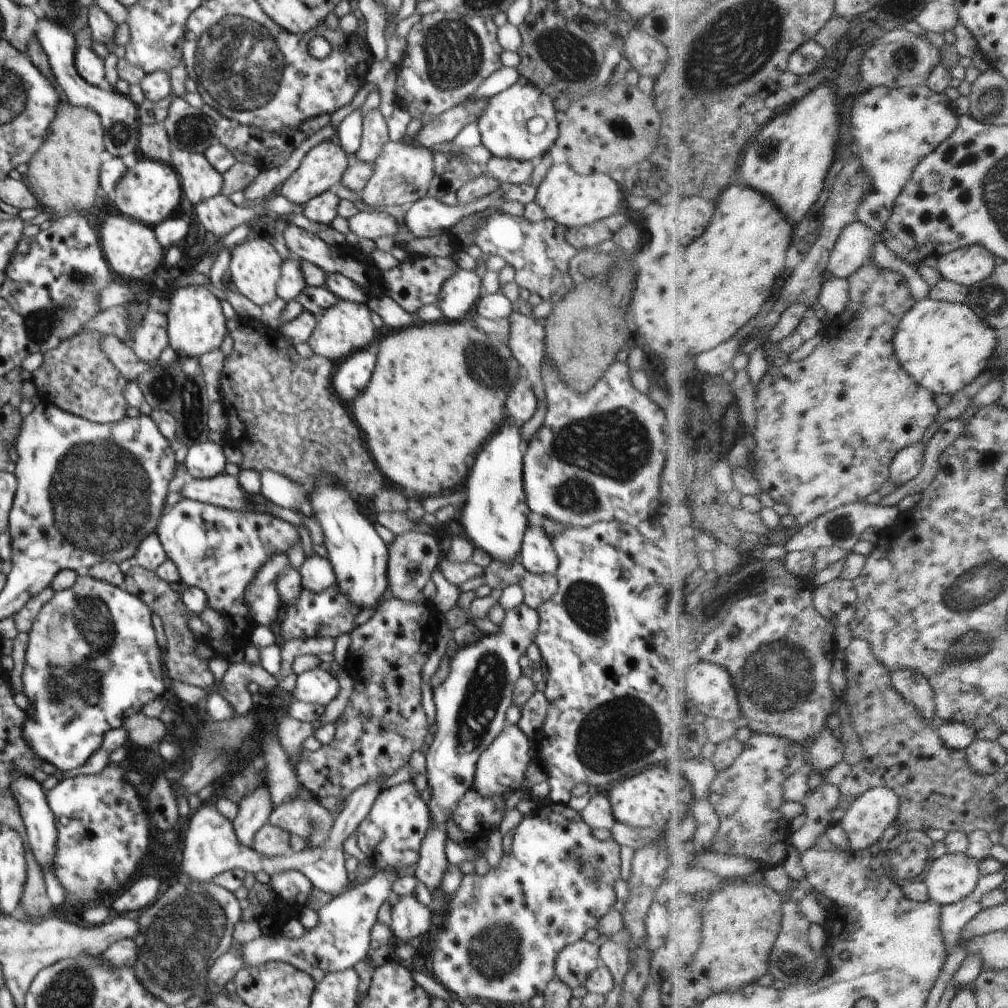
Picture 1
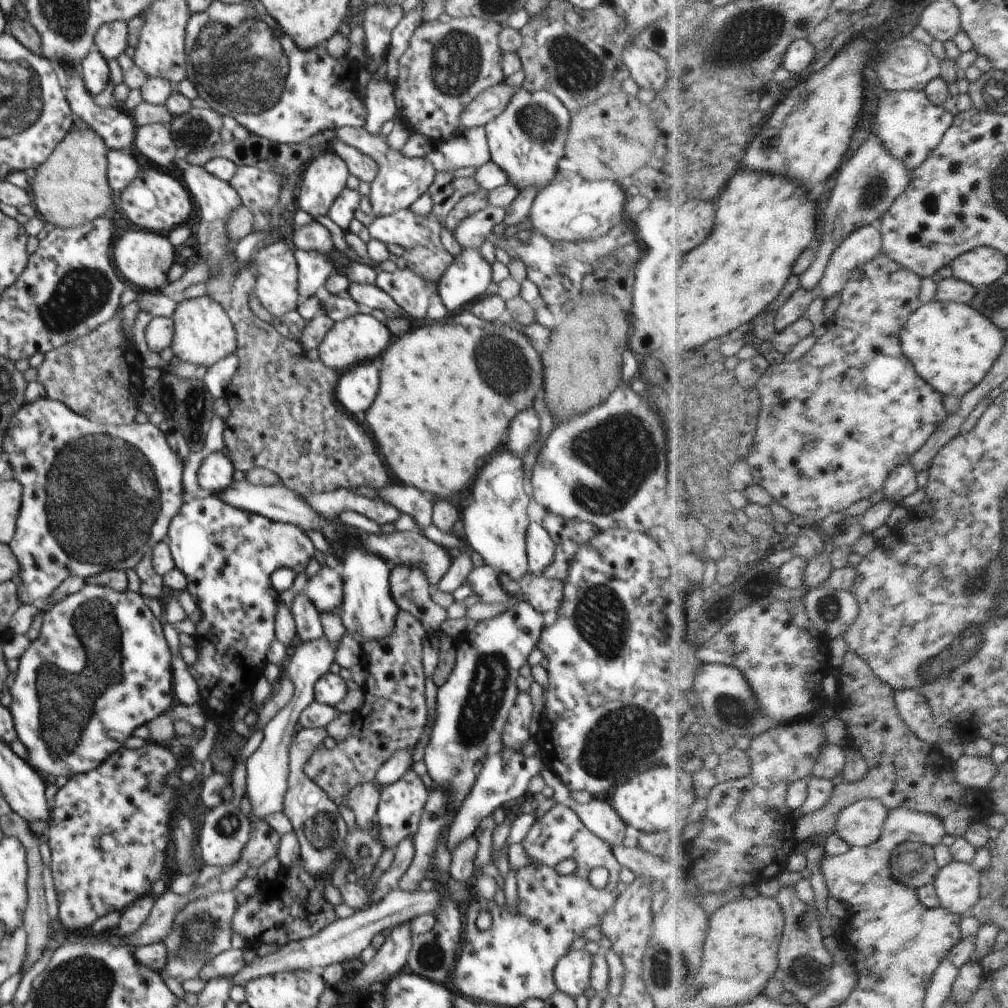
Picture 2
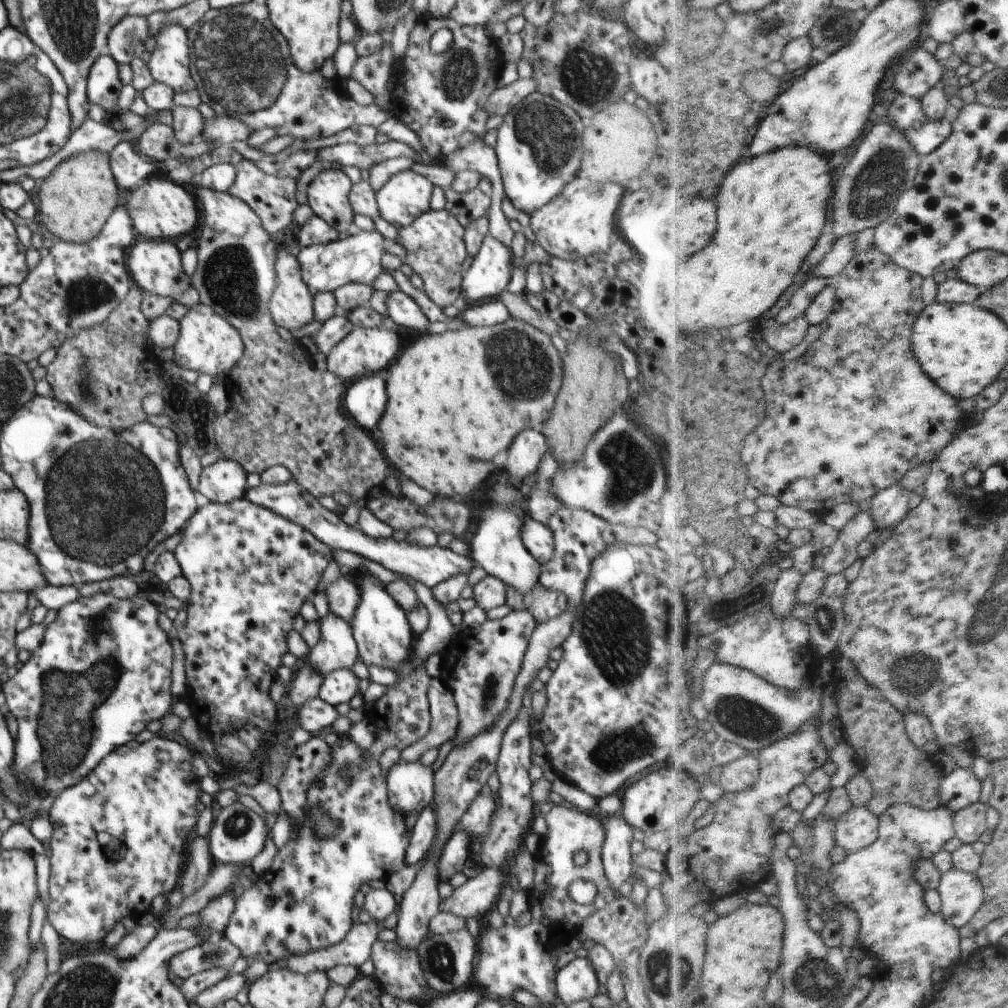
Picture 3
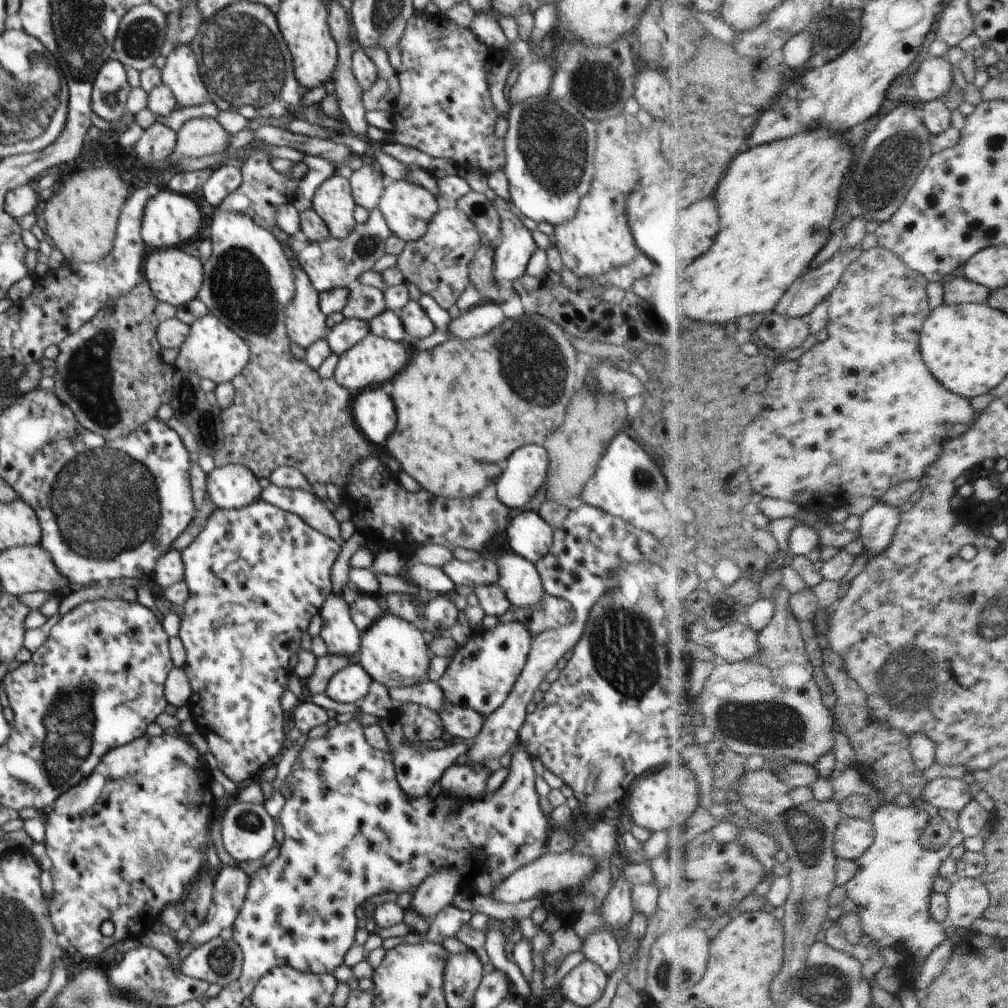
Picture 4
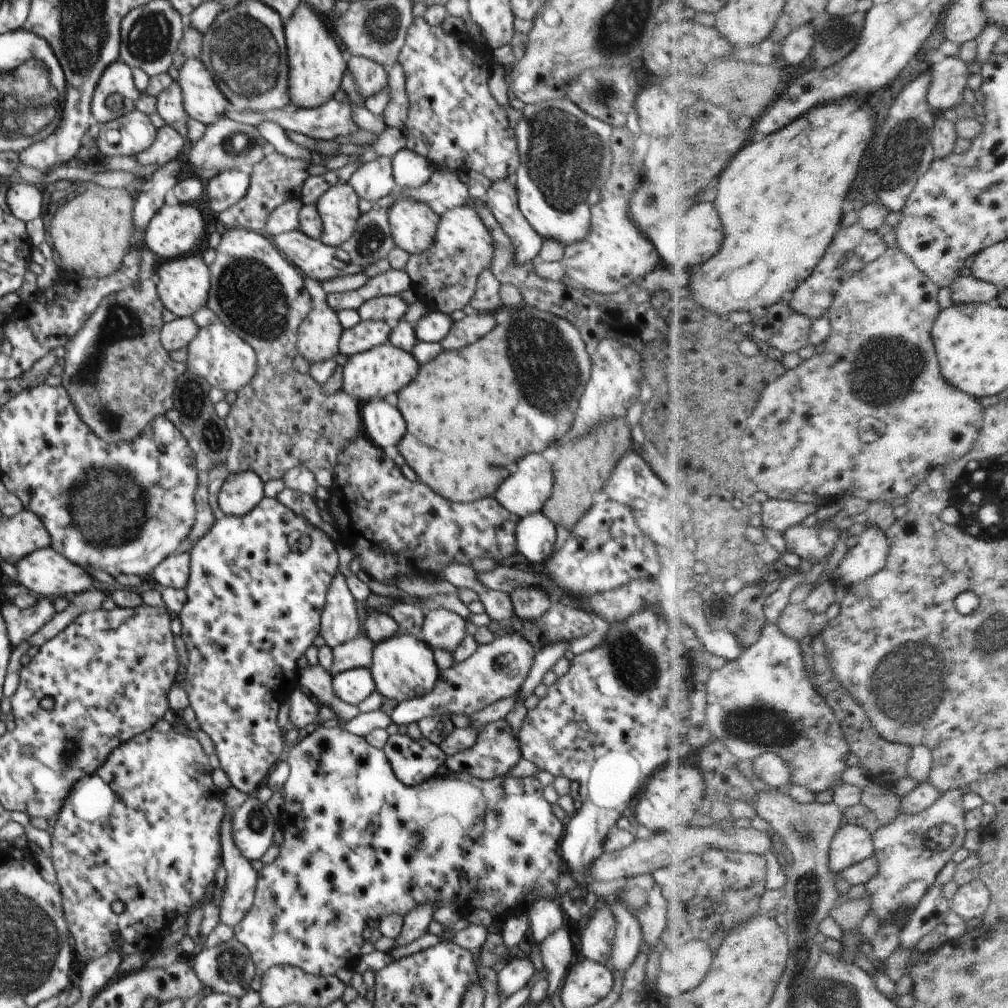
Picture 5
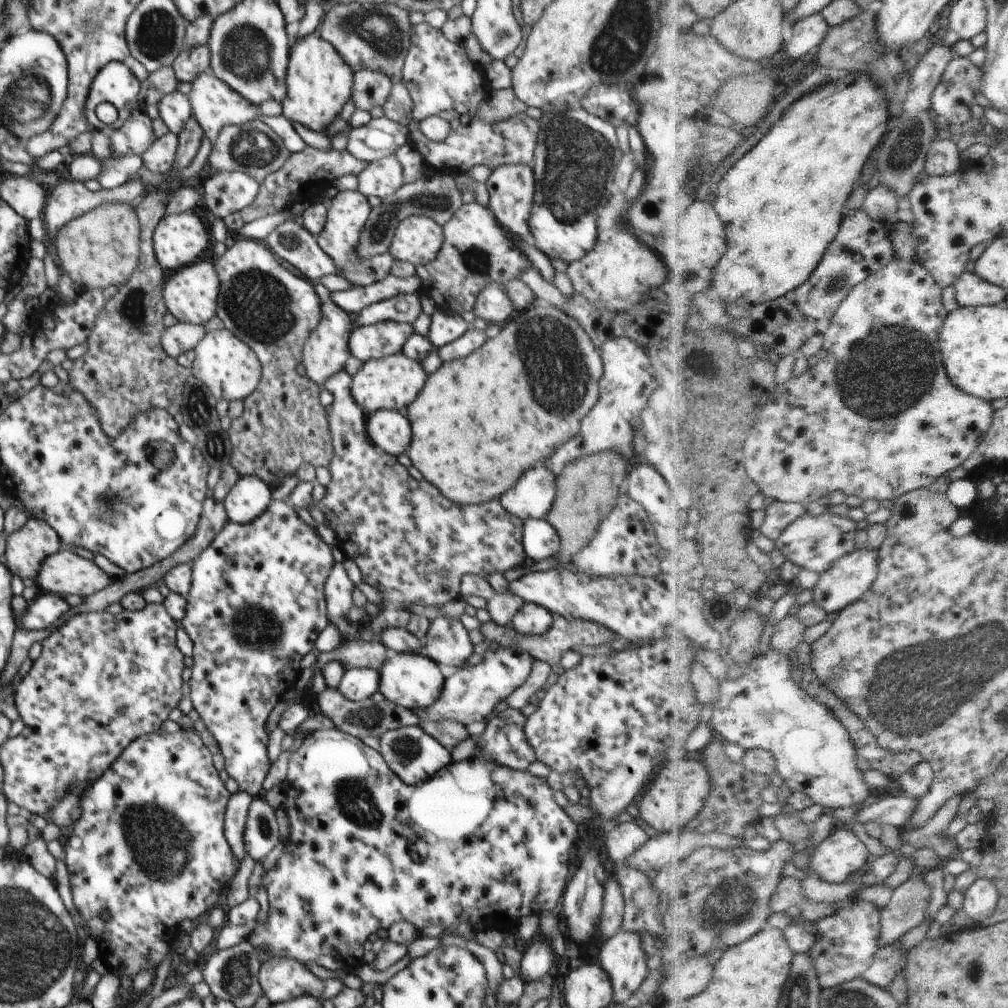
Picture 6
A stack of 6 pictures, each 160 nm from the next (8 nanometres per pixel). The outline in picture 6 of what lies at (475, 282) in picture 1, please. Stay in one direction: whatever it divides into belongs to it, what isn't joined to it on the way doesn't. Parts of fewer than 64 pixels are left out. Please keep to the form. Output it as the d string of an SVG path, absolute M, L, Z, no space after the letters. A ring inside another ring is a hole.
M504 164L504 166L500 166L492 172L486 186L488 186L488 193L490 193L490 205L488 208L494 218L507 231L519 236L529 245L532 244L533 237L528 226L536 187L532 167L528 164Z

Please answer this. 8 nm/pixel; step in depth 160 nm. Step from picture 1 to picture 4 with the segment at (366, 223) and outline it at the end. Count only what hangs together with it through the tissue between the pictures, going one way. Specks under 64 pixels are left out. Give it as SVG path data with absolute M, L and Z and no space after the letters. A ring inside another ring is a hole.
M458 207L444 208L432 217L422 237L405 244L404 250L397 256L396 266L405 280L415 284L422 295L430 295L448 310L471 283L469 264L481 245L479 232L470 217Z

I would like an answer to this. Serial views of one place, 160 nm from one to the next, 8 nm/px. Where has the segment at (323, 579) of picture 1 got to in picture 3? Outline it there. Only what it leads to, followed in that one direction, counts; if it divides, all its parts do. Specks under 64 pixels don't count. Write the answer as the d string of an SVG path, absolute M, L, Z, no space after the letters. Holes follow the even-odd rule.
M343 577L330 584L324 591L328 597L330 612L342 617L350 625L361 601L358 584Z

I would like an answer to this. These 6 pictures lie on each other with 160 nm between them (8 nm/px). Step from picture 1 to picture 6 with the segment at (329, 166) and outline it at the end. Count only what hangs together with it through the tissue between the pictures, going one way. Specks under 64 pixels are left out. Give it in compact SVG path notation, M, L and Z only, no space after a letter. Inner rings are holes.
M345 190L338 192L331 201L331 206L327 210L326 225L317 238L320 248L334 260L334 264L338 266L338 273L342 274L348 282L352 282L353 286L369 286L386 278L391 273L390 268L392 269L395 260L388 252L378 256L378 270L370 270L372 260L364 260L356 252L360 232L367 225L370 216L371 207L367 198L359 191Z

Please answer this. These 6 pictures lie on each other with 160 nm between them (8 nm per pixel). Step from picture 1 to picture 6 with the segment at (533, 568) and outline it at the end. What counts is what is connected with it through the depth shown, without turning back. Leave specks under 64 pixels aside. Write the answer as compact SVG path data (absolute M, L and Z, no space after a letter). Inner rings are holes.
M545 519L523 521L522 546L528 561L537 562L559 554L560 538Z

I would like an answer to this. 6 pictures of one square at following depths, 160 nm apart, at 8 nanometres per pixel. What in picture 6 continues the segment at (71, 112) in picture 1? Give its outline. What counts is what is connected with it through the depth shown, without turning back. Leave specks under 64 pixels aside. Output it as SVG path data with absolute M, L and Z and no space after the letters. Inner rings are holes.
M108 202L102 204L75 220L70 220L63 228L58 230L54 240L56 252L62 265L62 273L67 274L72 282L75 282L82 289L109 288L125 284L132 276L132 272L138 266L140 257L140 224L136 208L120 202Z

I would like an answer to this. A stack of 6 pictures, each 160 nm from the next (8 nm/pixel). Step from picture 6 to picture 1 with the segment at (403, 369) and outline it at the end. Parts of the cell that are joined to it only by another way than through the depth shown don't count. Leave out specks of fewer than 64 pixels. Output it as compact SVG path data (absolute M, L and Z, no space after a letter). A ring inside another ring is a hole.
M339 300L318 318L316 328L307 340L314 354L332 360L348 358L352 353L366 349L376 338L377 328L370 319L370 309L366 304Z

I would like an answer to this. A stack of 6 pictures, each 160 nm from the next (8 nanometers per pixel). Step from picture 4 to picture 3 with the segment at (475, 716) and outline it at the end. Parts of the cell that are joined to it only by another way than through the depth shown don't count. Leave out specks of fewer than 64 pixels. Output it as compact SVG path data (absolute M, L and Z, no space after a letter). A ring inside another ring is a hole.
M431 678L427 695L431 714L430 731L418 742L402 749L400 761L418 761L427 750L442 746L456 736L459 728L459 710L453 692L449 688L446 689L440 679Z

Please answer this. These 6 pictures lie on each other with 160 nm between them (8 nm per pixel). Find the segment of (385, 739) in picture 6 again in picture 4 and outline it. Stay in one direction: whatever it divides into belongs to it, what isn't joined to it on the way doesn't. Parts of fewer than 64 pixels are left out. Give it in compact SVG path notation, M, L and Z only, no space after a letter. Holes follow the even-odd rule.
M452 743L438 750L420 752L404 745L390 752L395 766L395 775L400 788L409 796L418 798L428 795L430 789L441 780L444 771L456 763L460 754L469 752L468 744Z

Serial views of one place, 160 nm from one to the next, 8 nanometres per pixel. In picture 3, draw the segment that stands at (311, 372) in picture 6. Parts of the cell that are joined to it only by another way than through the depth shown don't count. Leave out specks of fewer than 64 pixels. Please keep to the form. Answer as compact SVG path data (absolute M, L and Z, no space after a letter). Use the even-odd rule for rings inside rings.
M282 248L276 253L276 286L269 302L273 321L297 331L315 319L313 296L302 278L297 258Z

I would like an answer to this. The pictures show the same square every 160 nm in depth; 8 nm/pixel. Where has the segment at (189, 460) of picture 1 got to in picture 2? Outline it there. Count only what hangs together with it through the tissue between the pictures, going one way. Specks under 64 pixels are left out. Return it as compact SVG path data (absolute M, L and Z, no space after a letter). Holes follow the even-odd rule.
M222 452L209 454L197 472L198 484L210 495L218 495L234 481L234 471L232 461Z

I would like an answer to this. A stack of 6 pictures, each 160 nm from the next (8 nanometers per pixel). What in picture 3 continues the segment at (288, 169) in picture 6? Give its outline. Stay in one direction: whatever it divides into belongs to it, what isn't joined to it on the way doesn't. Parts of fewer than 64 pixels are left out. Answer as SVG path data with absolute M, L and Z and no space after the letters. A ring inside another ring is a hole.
M244 158L236 164L235 168L236 178L234 184L229 188L229 193L248 204L271 236L282 230L287 231L287 227L293 222L293 212L299 206L295 193L297 179L278 178L263 173L254 161Z

